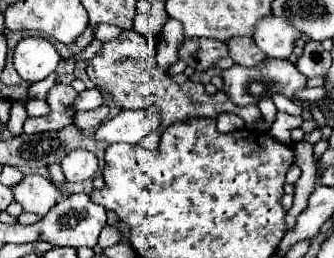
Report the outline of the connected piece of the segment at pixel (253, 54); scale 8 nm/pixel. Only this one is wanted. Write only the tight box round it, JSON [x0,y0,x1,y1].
[226,37,266,67]

